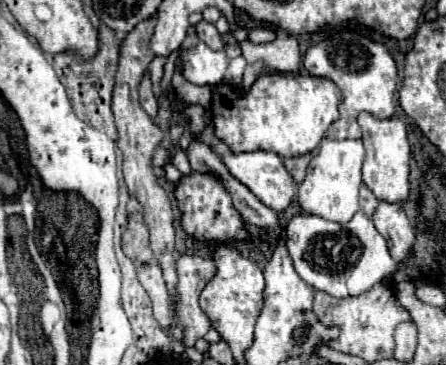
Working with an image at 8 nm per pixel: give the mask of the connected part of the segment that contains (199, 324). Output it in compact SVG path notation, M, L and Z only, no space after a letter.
M180 255L176 259L178 269L178 303L176 321L184 329L184 343L194 345L198 337L204 337L210 329L210 319L198 305L200 291L216 275L216 261L212 257Z

